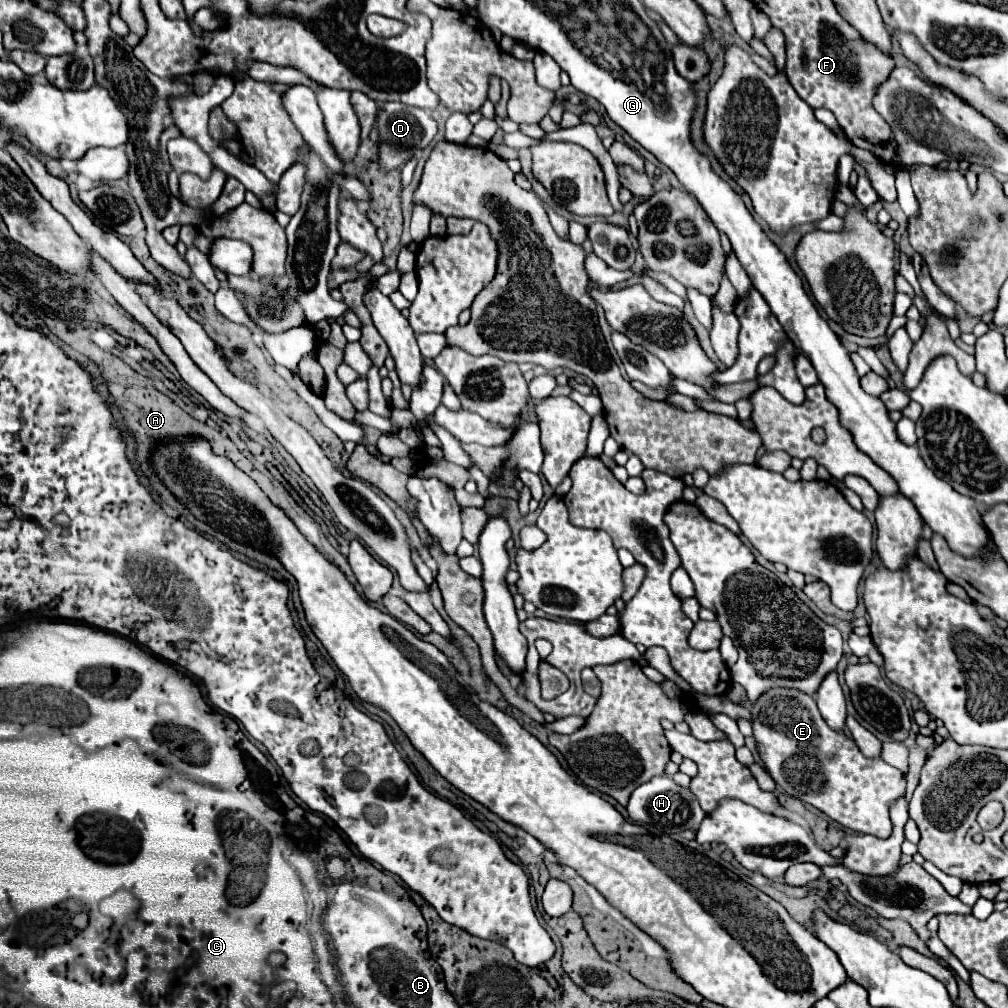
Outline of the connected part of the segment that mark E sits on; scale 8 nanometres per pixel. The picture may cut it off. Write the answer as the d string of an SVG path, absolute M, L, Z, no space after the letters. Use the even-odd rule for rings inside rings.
M772 688L752 704L750 714L758 754L764 762L764 768L786 794L818 808L820 812L824 812L826 816L830 816L832 820L854 832L872 834L878 838L888 838L892 834L888 802L906 792L906 780L898 768L886 764L882 758L866 758L846 732L836 732L828 728L828 724L818 712L816 700L804 692L788 688Z

